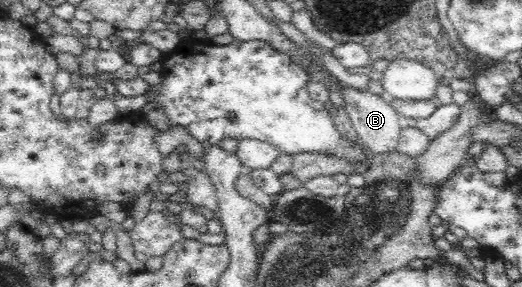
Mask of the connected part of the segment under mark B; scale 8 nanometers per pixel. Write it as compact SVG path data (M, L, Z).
M341 82L341 94L345 100L345 111L351 119L355 132L359 135L363 148L371 151L372 155L395 151L403 129L403 116L393 105L393 101L385 96L373 95L371 91L356 91L353 87Z

